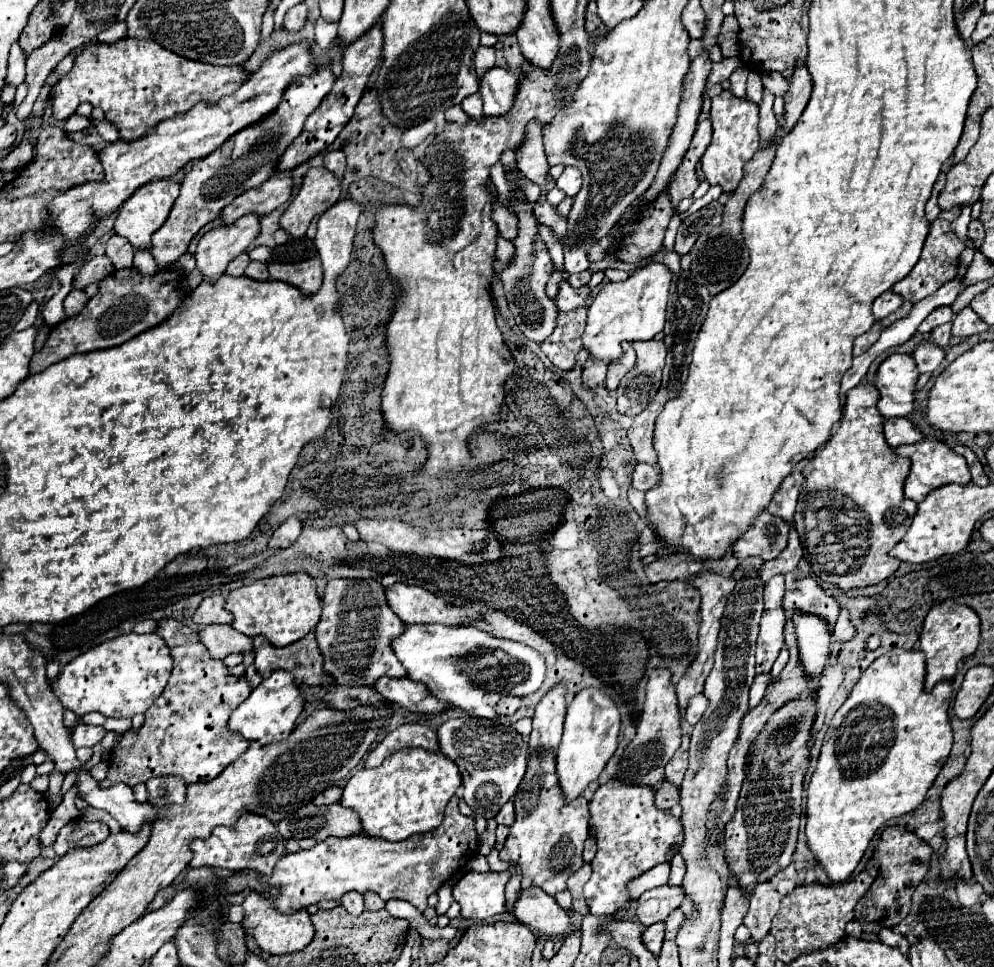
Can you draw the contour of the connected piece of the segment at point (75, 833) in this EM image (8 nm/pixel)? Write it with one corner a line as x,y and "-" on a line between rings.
74,819
66,827
60,829
60,833
54,841
54,849
56,849
56,855
62,857
64,853
68,853
70,849
76,849
76,847
94,847
94,845
102,843
108,835
110,835
108,825
104,825
100,821
88,823
84,819

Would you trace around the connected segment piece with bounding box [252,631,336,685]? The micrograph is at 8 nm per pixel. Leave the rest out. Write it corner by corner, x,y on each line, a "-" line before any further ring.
310,631
304,639
288,645
288,647
272,647
268,643
268,639
264,639
264,635
256,635
252,637
252,647
254,647
254,667
256,671
266,679
268,675
272,675
276,669
284,669
288,673
294,675
294,683
296,685
336,685
336,681
332,679
332,675
328,675
324,671
324,659
320,655
314,631

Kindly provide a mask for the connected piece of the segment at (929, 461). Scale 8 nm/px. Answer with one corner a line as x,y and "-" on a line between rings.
924,439
914,445
900,445
900,447
896,447
896,453
902,457
908,457
912,461
910,475
906,477
906,483
904,483
904,495
916,503
920,503
932,489
936,489
940,485
948,485
948,483
968,485
970,483
970,469
966,465
966,459
956,455
942,441

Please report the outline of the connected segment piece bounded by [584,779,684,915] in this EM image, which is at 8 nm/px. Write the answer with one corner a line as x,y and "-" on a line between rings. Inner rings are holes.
614,779
598,787
590,801
590,813
598,853
592,859
592,877
584,885
584,897
592,915
612,915
630,901
626,893
626,883
630,879
672,859
668,849
672,845
682,845
682,825
680,819
672,817
672,813
654,807
654,791
650,787
622,785

